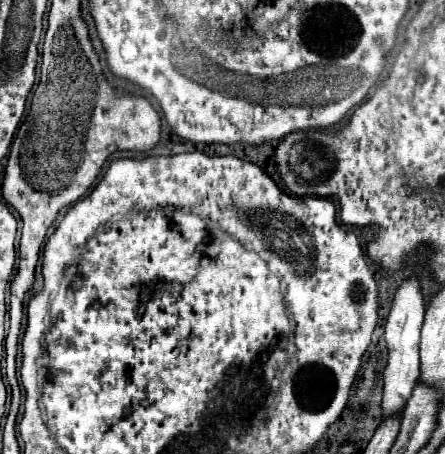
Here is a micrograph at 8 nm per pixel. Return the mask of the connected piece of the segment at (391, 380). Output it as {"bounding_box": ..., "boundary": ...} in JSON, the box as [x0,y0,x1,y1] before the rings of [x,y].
{"bounding_box":[382,278,424,418],"boundary":[[[416,278],[406,280],[392,302],[392,310],[386,322],[386,342],[388,342],[388,366],[384,370],[384,394],[382,394],[382,418],[392,418],[404,410],[404,404],[412,396],[412,388],[420,376],[420,360],[418,360],[418,344],[420,344],[420,328],[424,322],[424,300],[420,292],[420,282]]]}

